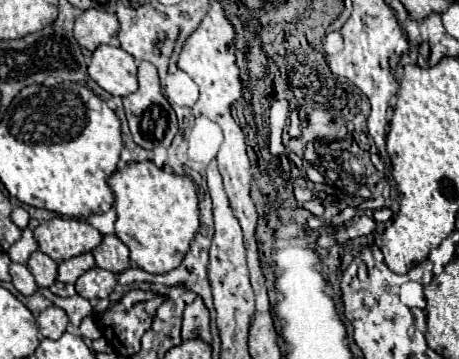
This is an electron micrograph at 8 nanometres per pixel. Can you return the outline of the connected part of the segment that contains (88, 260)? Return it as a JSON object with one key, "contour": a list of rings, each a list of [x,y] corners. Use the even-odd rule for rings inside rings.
{"contour":[[[82,253],[78,257],[72,257],[72,259],[66,259],[58,265],[58,281],[62,283],[76,283],[76,279],[86,273],[88,269],[96,267],[94,263],[94,257],[92,253]]]}

